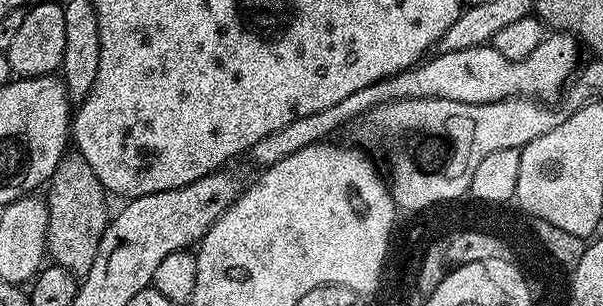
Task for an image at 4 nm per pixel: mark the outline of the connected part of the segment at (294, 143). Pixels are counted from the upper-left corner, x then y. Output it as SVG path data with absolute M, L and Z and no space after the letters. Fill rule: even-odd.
M555 30L547 34L541 44L521 61L510 61L492 46L435 54L413 68L406 68L404 72L348 94L342 102L337 102L337 106L317 110L317 114L307 114L305 118L289 122L289 126L281 126L281 130L273 130L273 134L265 134L265 138L261 138L261 142L251 148L249 159L259 164L260 169L268 168L281 162L281 158L289 158L289 154L297 154L297 150L305 150L305 146L324 143L338 128L345 124L352 125L369 110L397 100L449 98L453 102L492 104L498 100L509 100L512 96L526 96L547 102L552 99L550 96L554 92L562 93L565 85L574 77L581 64L579 52L579 40L568 32Z

